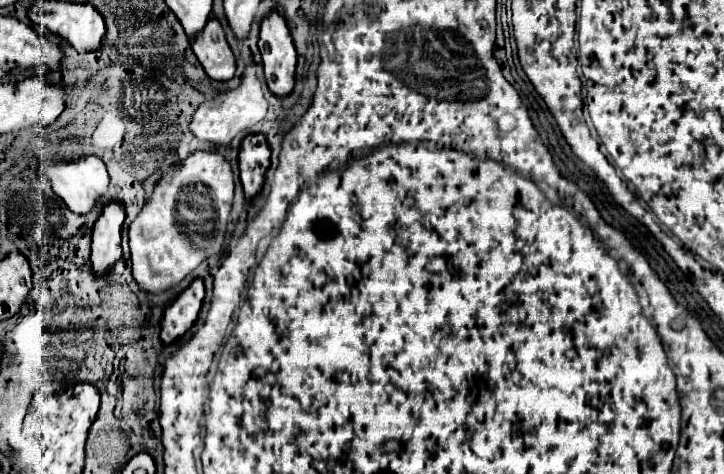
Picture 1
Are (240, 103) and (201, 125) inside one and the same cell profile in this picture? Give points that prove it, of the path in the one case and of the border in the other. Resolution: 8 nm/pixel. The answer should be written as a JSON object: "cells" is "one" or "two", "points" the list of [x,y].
{"cells":"one","points":[[217,117]]}

